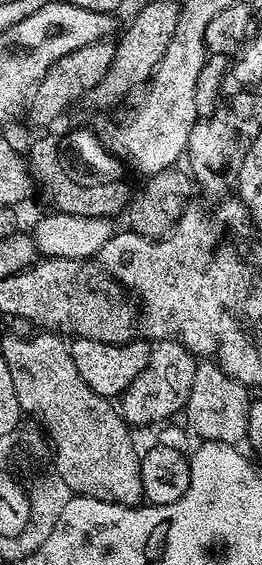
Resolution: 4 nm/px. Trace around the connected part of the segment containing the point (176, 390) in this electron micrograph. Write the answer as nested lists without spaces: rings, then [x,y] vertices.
[[[160,339],[152,345],[152,354],[146,363],[146,367],[134,379],[134,383],[130,383],[130,387],[124,390],[122,394],[122,414],[124,420],[129,426],[136,425],[152,425],[167,422],[176,412],[183,410],[190,399],[190,387],[194,387],[194,371],[196,370],[198,361],[193,354],[188,352],[187,347],[180,339]]]

